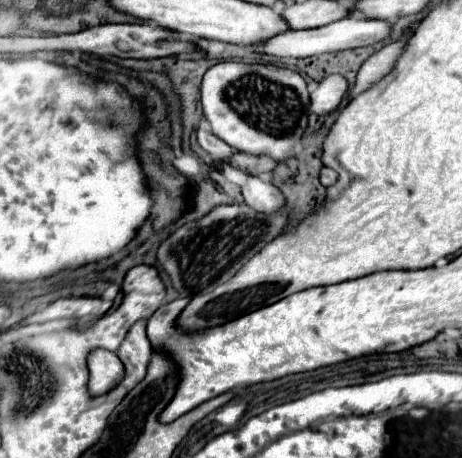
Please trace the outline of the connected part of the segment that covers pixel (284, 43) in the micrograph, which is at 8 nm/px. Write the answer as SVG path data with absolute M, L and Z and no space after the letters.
M348 16L344 20L336 20L328 26L320 28L310 28L310 30L288 30L272 40L268 40L262 46L254 46L252 50L256 52L266 52L274 56L294 56L294 58L306 58L306 56L316 56L324 52L338 52L338 50L348 50L348 48L362 48L362 46L372 46L376 42L386 40L392 34L392 24L386 20L368 20L368 18L358 18L358 16Z

